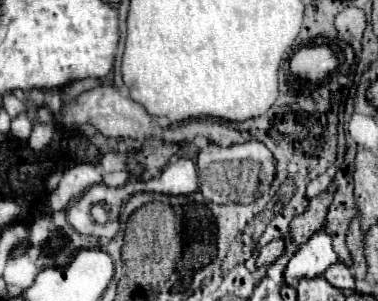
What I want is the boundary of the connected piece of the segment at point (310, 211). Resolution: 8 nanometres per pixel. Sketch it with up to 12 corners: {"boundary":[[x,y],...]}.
{"boundary":[[334,187],[312,197],[308,209],[292,219],[296,247],[322,231]]}

